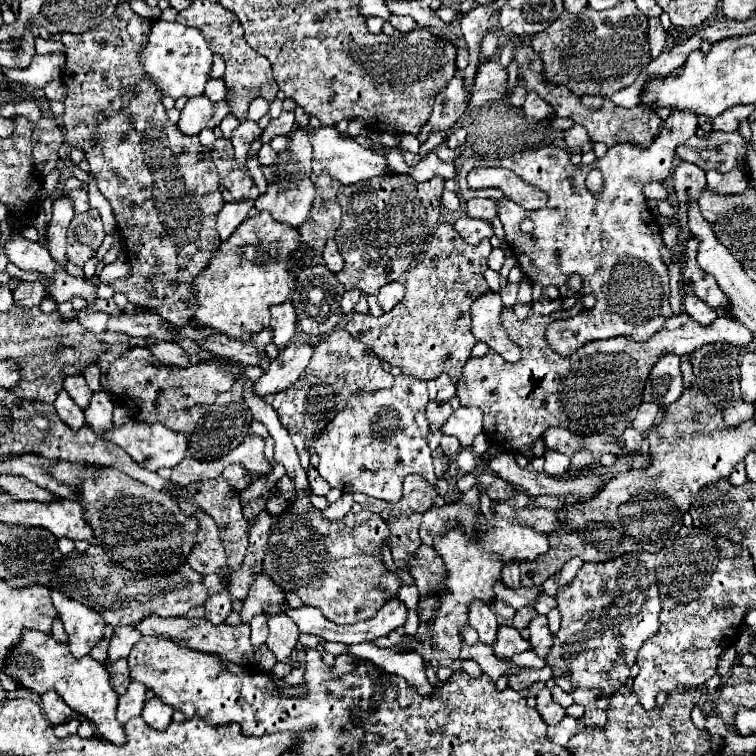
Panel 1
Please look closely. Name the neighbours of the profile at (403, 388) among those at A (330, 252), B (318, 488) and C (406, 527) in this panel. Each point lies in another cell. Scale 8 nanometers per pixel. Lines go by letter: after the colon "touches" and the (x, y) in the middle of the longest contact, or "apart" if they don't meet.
A: apart
B: touches (323, 477)
C: touches (403, 482)

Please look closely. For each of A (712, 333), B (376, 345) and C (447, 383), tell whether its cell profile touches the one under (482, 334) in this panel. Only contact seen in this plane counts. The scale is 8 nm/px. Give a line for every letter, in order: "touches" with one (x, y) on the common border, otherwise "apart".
A: touches (509, 338)
B: touches (470, 315)
C: apart

